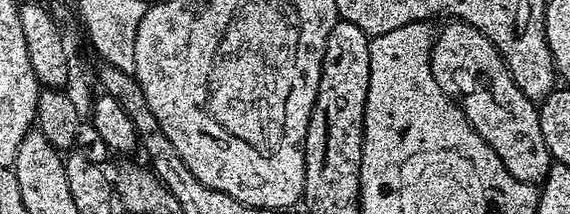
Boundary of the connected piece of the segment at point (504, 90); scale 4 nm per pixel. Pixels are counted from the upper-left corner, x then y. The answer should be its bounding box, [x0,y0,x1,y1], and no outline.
[429,19,554,186]

